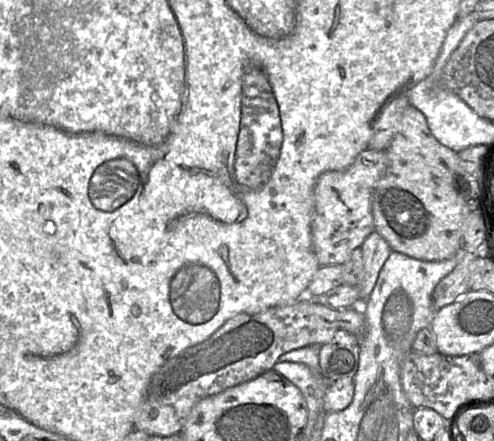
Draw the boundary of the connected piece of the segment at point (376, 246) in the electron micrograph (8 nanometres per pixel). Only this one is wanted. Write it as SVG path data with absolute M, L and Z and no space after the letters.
M375 230L365 239L361 249L364 270L358 289L360 298L366 301L372 293L380 270L392 249L386 240Z

